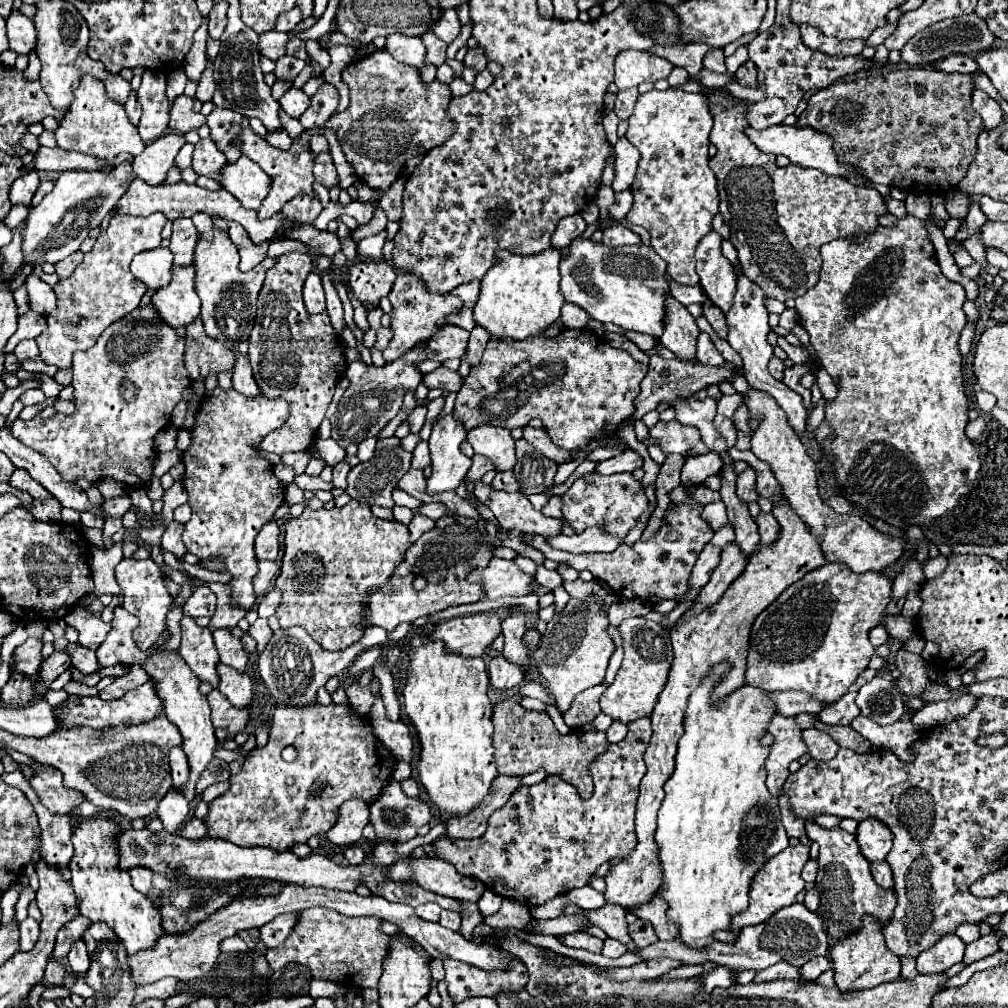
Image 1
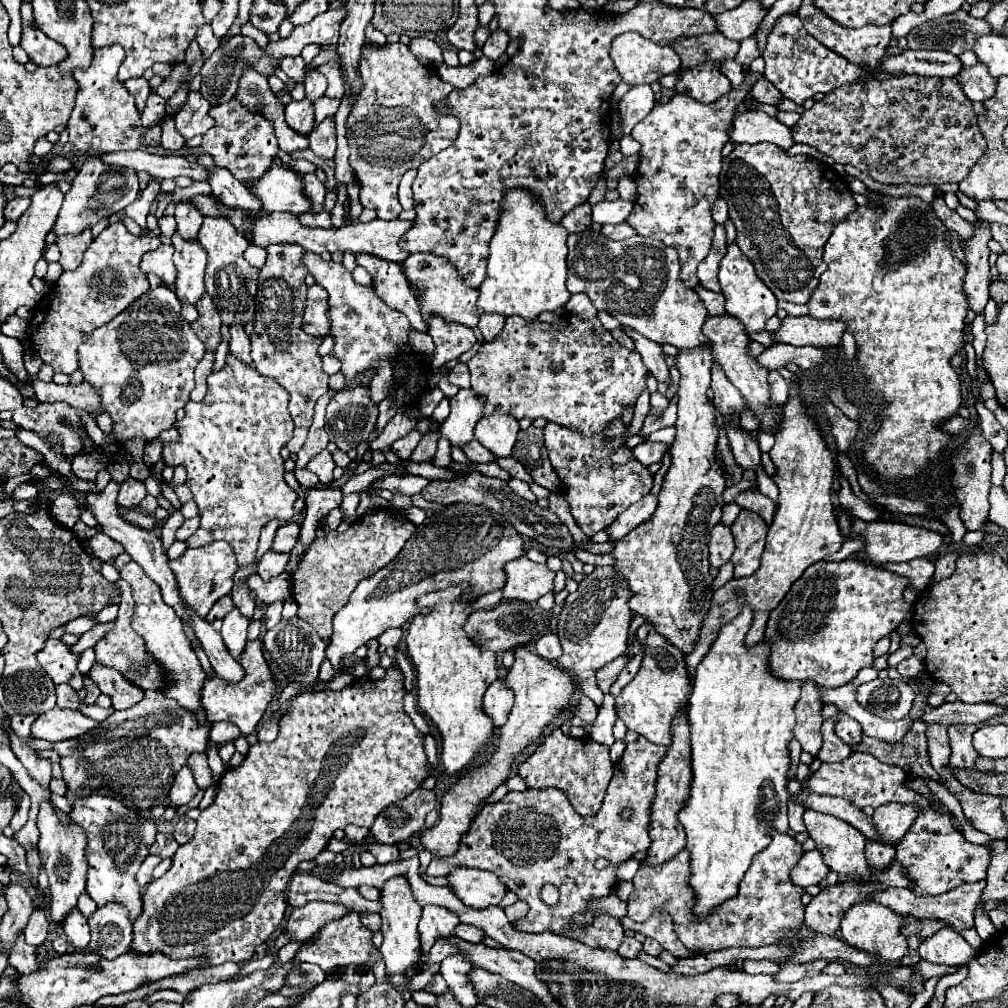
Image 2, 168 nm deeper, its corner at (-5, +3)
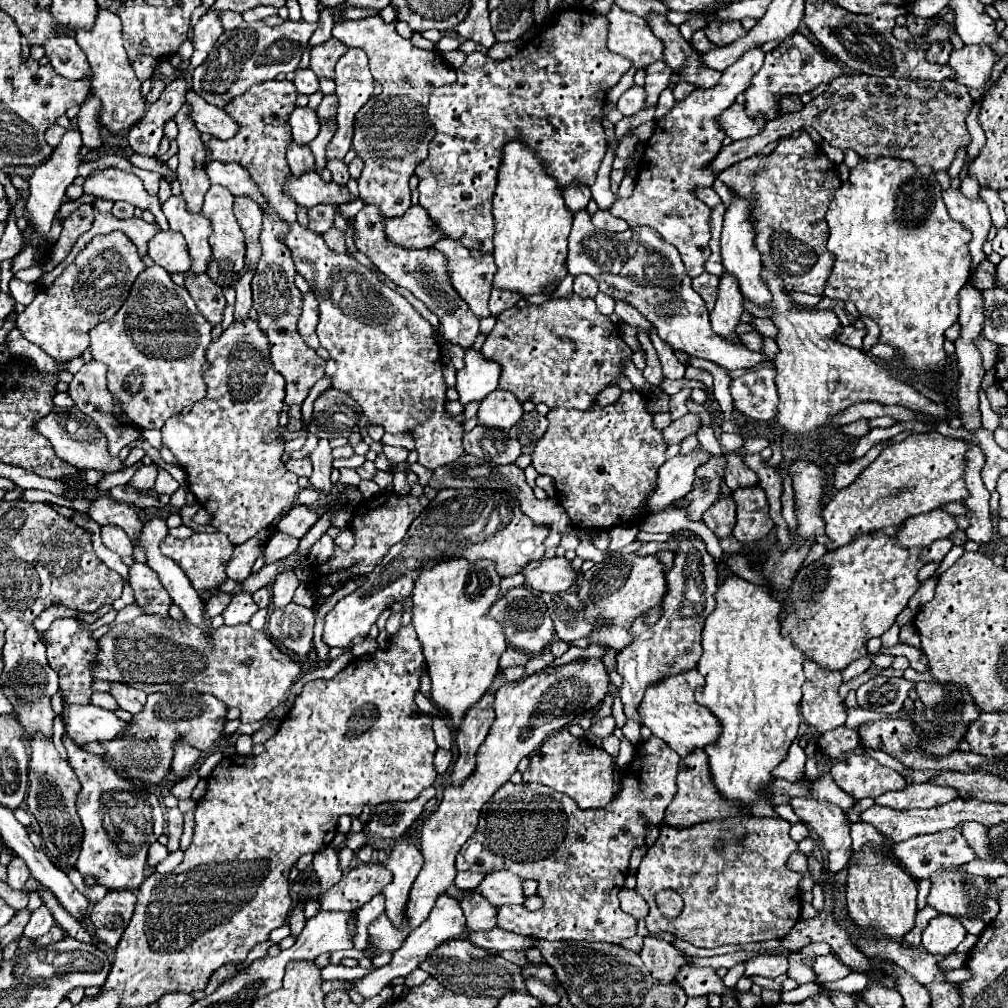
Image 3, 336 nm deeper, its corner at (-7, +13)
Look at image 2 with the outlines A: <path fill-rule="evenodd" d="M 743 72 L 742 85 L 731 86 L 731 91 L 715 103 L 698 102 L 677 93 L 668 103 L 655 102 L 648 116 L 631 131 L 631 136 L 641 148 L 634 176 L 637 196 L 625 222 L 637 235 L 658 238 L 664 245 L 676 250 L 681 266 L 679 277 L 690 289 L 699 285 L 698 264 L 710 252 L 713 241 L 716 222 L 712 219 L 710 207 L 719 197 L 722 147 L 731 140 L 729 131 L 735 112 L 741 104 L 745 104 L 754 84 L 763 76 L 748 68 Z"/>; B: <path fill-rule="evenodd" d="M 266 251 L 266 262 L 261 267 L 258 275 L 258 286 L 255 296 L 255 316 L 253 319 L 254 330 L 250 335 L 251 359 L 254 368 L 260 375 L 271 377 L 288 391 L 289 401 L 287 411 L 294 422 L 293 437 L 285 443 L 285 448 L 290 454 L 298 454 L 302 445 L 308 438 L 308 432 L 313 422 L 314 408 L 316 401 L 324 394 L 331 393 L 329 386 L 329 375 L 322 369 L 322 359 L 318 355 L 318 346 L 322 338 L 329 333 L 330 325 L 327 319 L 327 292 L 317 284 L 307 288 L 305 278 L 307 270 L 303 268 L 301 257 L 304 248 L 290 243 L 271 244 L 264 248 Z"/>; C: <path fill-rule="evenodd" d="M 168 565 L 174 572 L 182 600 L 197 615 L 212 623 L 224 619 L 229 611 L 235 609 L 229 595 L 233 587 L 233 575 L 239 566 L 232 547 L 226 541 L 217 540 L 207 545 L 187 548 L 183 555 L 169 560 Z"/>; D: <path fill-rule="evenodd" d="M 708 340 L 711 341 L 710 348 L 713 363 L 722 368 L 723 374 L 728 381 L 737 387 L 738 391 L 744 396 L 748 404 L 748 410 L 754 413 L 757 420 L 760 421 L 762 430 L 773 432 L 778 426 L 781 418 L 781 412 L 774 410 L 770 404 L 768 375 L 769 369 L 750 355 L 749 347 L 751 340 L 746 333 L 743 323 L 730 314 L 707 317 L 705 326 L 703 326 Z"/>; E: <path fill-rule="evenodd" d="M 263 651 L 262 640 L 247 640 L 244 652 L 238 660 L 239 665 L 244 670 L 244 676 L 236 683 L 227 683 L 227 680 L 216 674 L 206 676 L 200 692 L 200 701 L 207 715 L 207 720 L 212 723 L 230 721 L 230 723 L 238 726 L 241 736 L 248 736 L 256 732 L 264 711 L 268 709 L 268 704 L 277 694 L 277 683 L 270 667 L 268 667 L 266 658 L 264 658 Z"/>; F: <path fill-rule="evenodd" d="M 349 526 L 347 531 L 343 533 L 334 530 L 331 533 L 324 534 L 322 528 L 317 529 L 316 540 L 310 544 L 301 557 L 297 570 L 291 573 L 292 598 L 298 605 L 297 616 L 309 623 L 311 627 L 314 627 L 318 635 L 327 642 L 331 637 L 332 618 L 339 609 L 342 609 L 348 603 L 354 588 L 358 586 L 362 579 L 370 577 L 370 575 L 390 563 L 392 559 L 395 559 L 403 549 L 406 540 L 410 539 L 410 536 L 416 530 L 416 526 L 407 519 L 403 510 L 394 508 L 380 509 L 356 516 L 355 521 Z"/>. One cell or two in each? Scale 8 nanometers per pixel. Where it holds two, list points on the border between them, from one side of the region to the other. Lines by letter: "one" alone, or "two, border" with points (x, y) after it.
A: one
B: two, border (307, 288), (300, 327), (312, 337), (321, 338)
C: two, border (228, 596), (226, 594), (222, 596), (209, 609), (205, 615), (206, 617)
D: one
E: one
F: one

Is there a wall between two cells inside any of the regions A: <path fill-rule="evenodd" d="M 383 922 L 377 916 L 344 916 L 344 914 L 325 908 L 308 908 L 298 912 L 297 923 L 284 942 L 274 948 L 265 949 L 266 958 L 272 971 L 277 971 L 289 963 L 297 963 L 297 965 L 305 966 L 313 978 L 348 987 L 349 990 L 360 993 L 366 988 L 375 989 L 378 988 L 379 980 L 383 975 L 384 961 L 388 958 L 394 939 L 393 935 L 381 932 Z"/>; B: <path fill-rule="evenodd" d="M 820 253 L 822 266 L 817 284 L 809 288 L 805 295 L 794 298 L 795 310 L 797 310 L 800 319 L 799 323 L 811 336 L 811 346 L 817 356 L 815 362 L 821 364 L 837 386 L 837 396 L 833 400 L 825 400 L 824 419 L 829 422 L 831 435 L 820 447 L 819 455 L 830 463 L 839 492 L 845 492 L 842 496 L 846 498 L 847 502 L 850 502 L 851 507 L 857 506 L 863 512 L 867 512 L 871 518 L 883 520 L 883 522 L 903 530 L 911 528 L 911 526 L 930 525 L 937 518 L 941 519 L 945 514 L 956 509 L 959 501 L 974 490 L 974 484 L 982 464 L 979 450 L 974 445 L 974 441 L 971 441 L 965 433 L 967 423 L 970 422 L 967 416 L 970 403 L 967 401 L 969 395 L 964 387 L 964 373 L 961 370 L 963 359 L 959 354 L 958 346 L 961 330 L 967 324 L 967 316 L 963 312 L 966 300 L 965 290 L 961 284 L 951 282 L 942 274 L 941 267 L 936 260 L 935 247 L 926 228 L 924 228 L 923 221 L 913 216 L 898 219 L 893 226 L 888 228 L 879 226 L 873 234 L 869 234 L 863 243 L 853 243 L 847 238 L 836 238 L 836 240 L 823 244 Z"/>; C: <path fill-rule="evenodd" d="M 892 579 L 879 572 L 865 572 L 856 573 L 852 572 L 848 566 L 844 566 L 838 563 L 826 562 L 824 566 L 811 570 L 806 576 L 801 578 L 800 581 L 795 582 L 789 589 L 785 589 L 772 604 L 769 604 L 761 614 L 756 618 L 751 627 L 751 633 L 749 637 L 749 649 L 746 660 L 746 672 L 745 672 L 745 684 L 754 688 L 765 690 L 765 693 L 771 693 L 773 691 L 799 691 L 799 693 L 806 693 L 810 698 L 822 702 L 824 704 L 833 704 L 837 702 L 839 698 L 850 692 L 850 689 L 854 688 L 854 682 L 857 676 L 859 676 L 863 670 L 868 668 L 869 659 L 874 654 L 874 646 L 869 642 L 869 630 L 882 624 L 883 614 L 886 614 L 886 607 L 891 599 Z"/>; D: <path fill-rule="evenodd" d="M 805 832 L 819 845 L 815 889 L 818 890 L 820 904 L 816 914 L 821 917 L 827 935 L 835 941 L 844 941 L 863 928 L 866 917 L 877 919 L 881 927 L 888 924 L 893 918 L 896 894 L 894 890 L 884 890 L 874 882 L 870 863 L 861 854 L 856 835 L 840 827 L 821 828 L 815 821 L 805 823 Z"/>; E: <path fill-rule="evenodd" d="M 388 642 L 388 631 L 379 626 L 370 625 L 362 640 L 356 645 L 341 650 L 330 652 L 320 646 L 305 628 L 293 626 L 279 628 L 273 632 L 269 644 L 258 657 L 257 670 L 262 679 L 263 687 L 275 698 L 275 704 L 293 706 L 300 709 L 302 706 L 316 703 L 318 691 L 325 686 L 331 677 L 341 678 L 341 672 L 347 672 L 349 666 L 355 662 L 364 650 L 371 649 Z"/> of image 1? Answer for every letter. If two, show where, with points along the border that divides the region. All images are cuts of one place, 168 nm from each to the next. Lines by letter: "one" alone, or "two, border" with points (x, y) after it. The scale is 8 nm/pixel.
A: one
B: one
C: one
D: one
E: one

